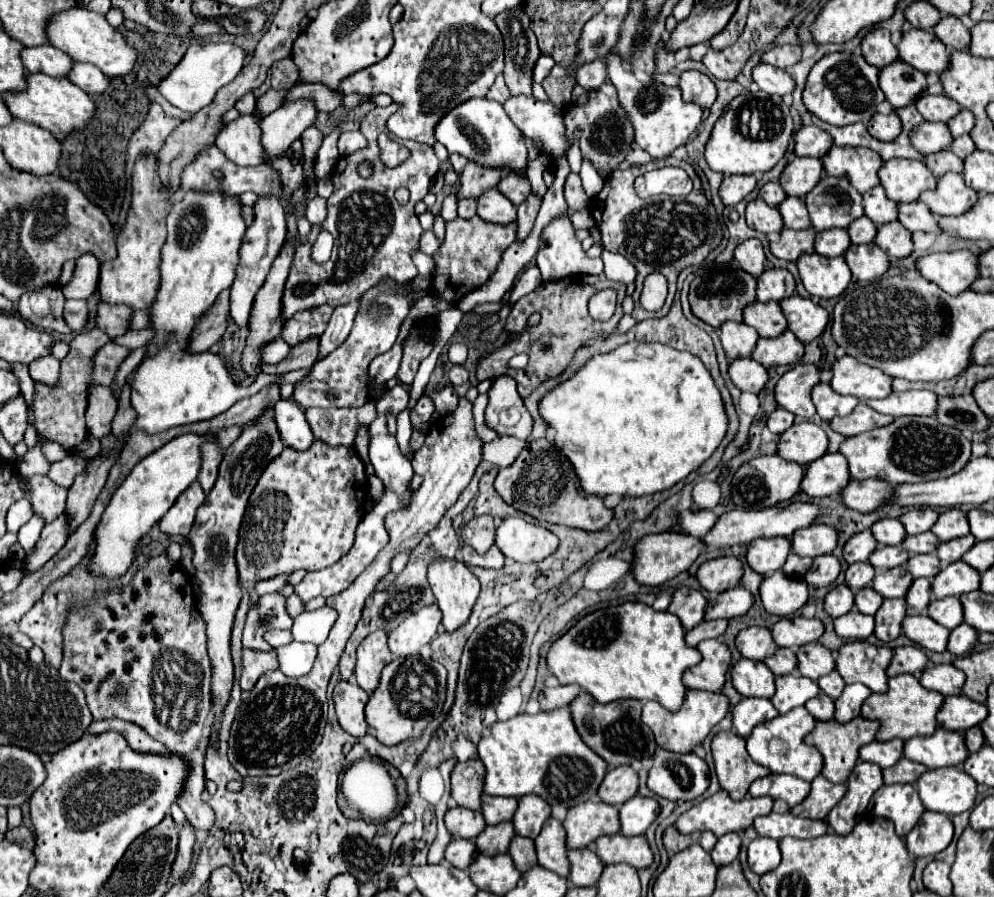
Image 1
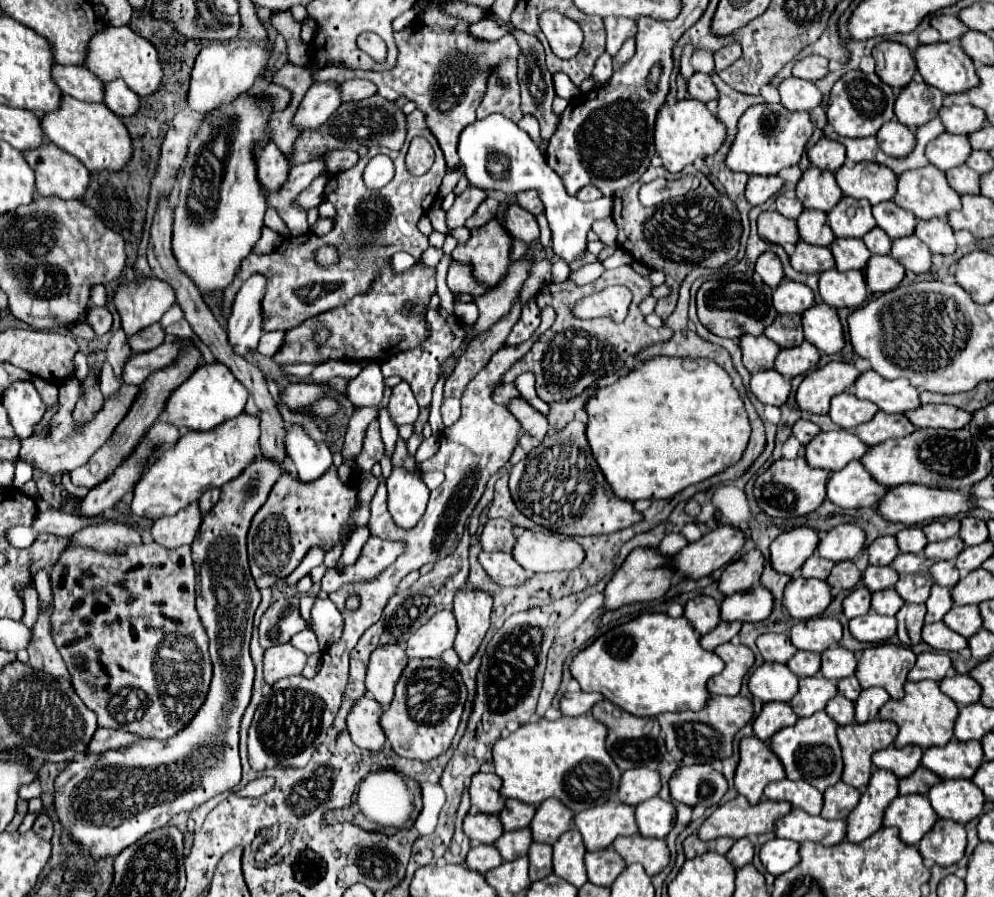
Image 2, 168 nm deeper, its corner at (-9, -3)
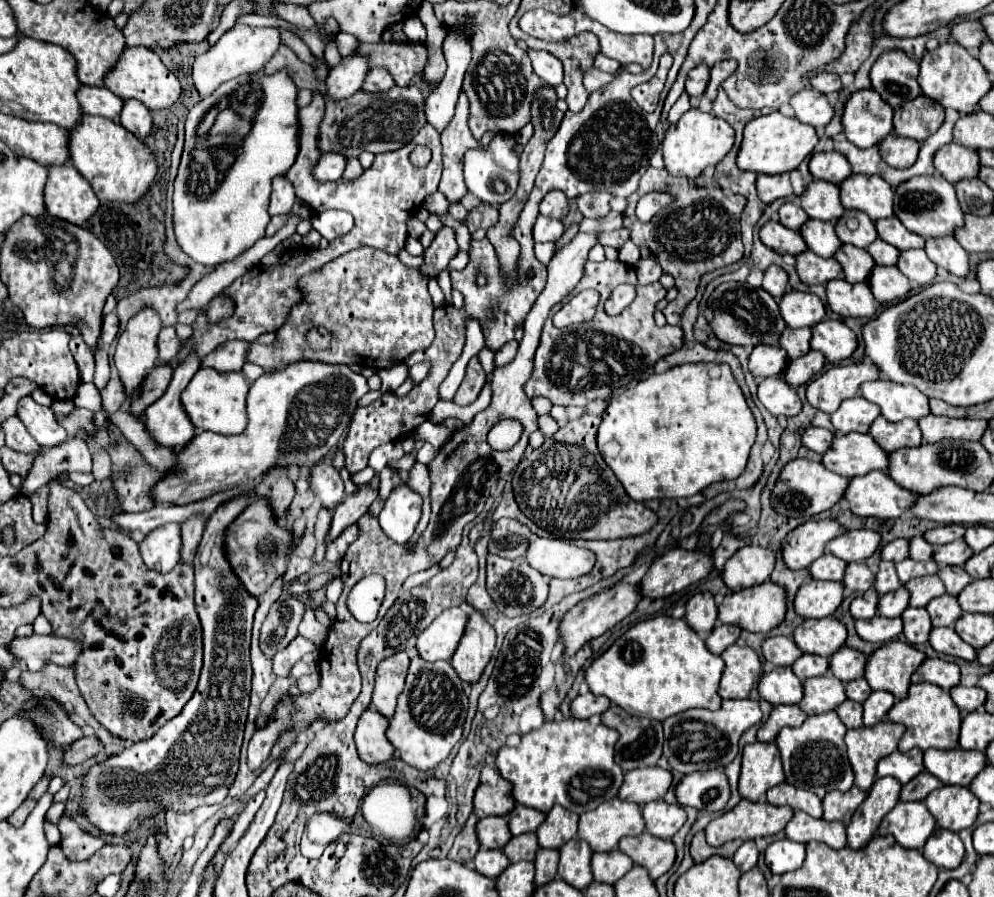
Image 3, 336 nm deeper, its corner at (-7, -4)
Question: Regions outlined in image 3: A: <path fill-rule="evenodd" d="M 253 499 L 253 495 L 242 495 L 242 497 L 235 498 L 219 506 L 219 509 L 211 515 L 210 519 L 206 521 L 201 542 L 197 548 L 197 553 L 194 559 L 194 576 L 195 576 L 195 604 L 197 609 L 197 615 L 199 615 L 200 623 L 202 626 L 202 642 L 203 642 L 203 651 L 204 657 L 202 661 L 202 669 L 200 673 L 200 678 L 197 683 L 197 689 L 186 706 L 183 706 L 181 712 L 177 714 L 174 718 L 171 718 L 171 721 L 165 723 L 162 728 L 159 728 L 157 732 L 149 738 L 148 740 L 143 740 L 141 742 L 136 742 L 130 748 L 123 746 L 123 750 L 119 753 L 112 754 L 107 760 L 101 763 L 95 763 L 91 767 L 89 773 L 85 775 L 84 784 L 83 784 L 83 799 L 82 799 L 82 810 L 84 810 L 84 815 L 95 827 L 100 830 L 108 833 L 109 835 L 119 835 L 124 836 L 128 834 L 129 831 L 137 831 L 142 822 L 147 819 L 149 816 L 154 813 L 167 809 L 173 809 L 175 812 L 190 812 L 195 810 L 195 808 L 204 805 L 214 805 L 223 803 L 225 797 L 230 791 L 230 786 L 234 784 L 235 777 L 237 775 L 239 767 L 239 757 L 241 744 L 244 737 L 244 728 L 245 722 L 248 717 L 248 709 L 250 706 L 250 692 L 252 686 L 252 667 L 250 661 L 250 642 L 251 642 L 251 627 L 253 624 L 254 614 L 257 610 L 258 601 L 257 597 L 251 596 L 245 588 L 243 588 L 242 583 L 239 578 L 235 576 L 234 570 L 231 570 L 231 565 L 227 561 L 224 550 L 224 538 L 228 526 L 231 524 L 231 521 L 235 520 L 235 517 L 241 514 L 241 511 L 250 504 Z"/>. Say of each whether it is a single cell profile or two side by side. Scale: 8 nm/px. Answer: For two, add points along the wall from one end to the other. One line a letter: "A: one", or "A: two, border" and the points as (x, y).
A: one

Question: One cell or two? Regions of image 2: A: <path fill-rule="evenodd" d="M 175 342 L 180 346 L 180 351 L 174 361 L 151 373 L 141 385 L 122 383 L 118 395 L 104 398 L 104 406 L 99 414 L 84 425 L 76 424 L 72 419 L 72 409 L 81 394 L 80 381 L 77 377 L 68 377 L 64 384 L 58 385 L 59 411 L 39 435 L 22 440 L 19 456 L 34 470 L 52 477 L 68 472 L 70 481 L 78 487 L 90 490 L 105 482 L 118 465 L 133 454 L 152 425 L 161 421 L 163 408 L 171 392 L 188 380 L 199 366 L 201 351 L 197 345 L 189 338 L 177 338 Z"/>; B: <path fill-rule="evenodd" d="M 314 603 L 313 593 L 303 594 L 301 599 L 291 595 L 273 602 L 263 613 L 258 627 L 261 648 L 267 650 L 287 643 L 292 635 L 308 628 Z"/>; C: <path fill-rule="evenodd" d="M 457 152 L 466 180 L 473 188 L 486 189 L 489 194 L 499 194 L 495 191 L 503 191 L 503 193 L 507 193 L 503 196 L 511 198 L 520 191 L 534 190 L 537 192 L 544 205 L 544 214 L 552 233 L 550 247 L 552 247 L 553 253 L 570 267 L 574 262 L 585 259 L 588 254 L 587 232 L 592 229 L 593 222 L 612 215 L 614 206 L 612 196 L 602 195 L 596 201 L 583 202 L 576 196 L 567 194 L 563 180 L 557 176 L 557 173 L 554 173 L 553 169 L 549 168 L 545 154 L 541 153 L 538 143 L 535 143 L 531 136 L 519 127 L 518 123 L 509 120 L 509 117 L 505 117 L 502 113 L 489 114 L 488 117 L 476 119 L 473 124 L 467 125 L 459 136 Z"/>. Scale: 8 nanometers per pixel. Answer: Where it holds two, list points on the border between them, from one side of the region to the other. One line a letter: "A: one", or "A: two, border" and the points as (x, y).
A: two, border (138, 385), (139, 390), (128, 411), (108, 439), (83, 464), (68, 472)
B: two, border (300, 599), (300, 616), (308, 626)
C: one

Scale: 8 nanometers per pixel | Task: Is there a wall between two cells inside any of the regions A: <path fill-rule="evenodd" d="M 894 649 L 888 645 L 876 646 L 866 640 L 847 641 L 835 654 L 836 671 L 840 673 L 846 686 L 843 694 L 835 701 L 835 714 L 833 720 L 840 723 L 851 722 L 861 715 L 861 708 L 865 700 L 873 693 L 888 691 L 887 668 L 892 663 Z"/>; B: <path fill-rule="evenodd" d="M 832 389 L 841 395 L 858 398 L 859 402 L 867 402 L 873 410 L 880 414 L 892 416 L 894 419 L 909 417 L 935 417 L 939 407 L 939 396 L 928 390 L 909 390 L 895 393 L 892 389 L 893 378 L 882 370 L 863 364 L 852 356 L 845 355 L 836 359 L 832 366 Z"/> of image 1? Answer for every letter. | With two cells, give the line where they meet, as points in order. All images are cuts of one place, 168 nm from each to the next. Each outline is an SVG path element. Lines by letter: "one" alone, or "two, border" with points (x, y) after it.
A: two, border (846, 685), (855, 682), (863, 683), (873, 692)
B: two, border (894, 392), (886, 397), (866, 401)

